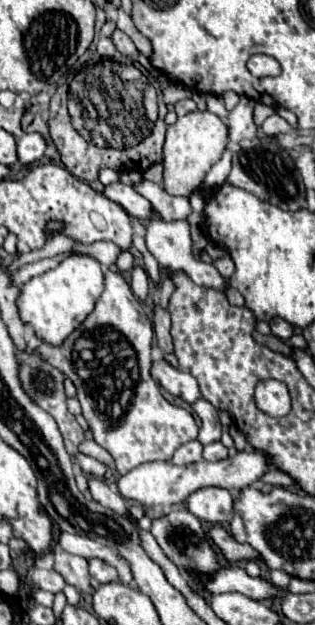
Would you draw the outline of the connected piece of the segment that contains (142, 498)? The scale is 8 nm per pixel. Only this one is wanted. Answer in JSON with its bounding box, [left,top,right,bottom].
[118,449,272,507]

